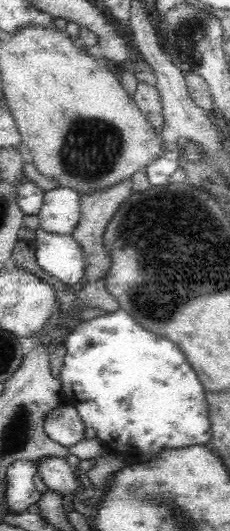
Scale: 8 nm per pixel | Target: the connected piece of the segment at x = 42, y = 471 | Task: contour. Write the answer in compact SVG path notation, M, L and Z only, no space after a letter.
M40 456L34 461L36 481L41 489L50 489L60 494L74 492L78 482L71 459L60 456Z

